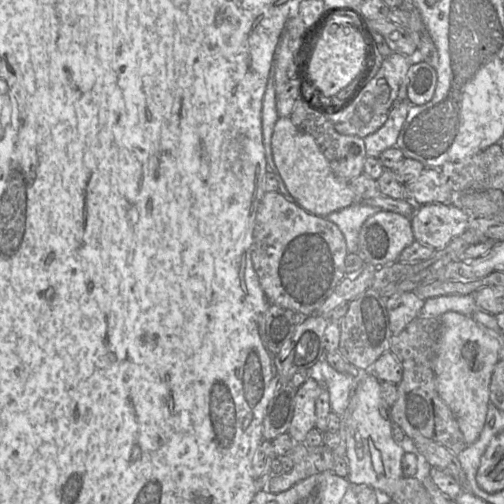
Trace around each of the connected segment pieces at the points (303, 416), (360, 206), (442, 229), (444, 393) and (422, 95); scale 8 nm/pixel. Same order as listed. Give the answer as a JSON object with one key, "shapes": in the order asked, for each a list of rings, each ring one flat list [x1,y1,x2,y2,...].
{"shapes":[[[318,376,309,377,298,388,295,397,294,414,288,429,289,435,295,442,304,442,308,432,315,428,315,405,319,394,320,378]],[[355,203,326,218,336,224,345,237,348,253,358,252,359,232,364,222,382,209,365,203]],[[431,203,417,206,411,217,416,241,436,250,468,229,471,215,453,203]],[[448,311,440,317,441,335,435,360,436,388,441,399,454,414,467,445,482,432,490,402,490,382,500,360,501,342,472,317]],[[425,61,414,62,407,73,407,100,411,105,424,105,434,96,437,71]]]}

